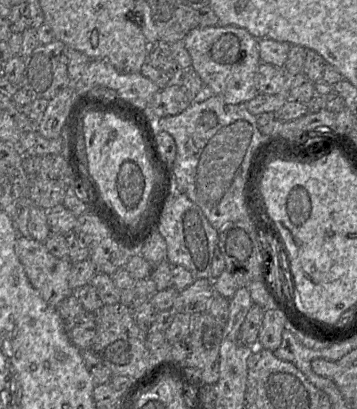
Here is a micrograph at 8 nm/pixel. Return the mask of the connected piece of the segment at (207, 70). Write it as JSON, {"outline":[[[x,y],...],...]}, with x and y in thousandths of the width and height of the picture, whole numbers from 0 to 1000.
{"outline":[[[664,64],[549,66],[513,95],[538,166],[566,198],[633,252],[664,257],[692,252],[725,227],[720,174],[731,154],[723,95],[692,73]]]}

